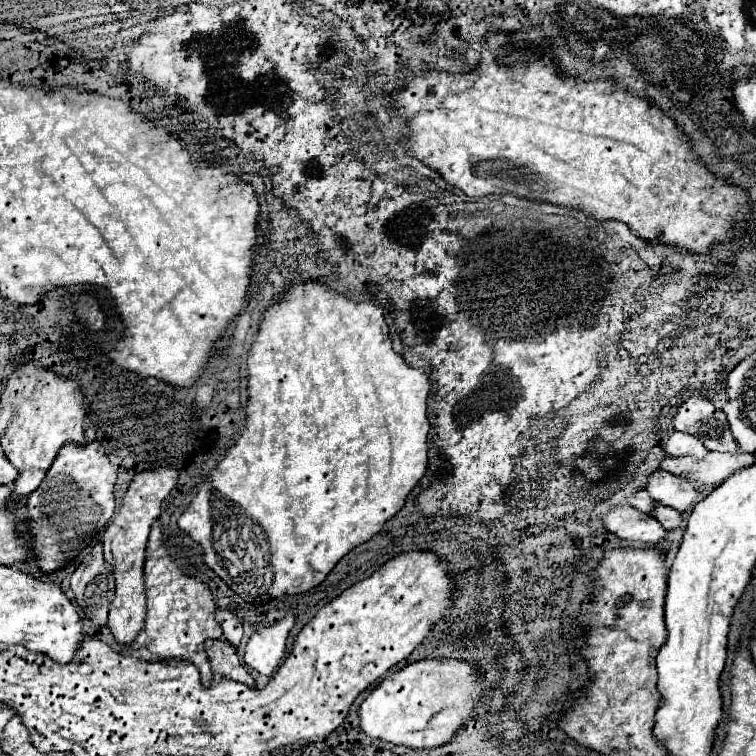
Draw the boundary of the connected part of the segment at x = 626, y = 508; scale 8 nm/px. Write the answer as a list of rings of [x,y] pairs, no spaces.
[[[616,505],[612,507],[604,519],[604,527],[620,539],[640,541],[640,543],[658,543],[666,529],[650,515],[632,509],[632,505]]]

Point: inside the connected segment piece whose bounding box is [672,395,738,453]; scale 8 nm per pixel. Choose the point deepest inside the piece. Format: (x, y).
(697, 416)

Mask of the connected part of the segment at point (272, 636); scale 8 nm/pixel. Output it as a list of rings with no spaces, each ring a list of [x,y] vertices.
[[[288,613],[282,621],[260,629],[246,643],[244,663],[260,675],[272,675],[284,659],[284,647],[290,629],[294,627],[294,615]]]

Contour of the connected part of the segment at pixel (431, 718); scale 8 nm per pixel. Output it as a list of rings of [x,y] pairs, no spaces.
[[[424,659],[390,675],[362,703],[360,727],[372,737],[390,743],[432,749],[448,743],[480,701],[482,681],[472,665],[462,661]]]

